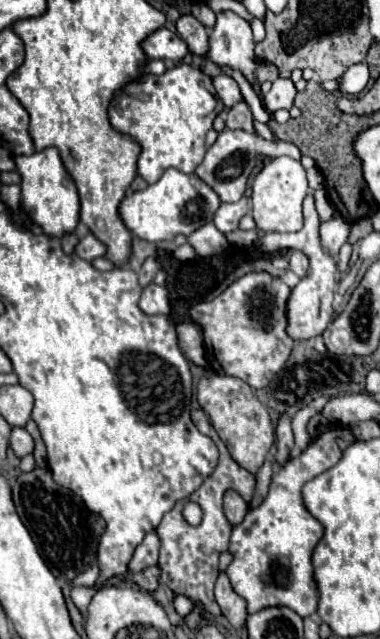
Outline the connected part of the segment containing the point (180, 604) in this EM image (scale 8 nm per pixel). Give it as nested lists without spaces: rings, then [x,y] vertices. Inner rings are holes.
[[[175,594],[175,598],[173,598],[173,606],[175,606],[175,610],[177,610],[177,614],[179,614],[179,616],[185,616],[185,614],[189,614],[189,612],[191,612],[193,602],[191,602],[189,598],[181,596],[181,594]]]

